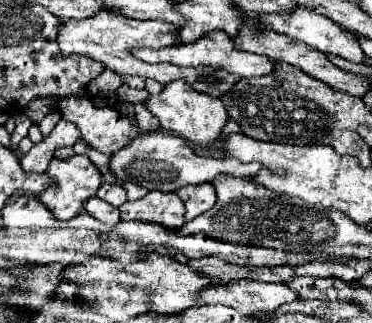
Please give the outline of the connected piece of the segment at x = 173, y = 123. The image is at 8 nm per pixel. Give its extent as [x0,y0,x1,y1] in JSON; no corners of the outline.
[143,82,227,146]

